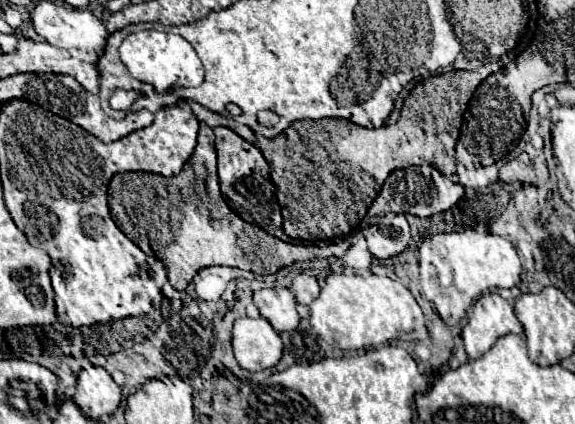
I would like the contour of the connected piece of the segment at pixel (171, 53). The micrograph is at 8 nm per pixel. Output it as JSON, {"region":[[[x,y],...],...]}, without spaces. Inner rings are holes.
{"region":[[[142,30],[130,34],[120,46],[120,60],[126,64],[130,74],[142,82],[154,84],[156,92],[166,92],[168,88],[186,88],[200,86],[204,80],[204,68],[192,46],[176,34],[158,32],[158,30]]]}

